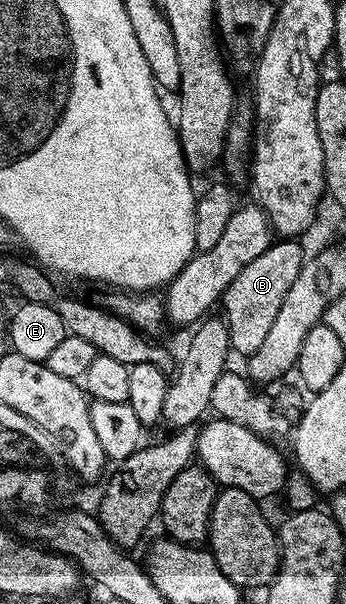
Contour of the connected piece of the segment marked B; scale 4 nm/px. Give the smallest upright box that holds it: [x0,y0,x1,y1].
[221,241,305,357]

